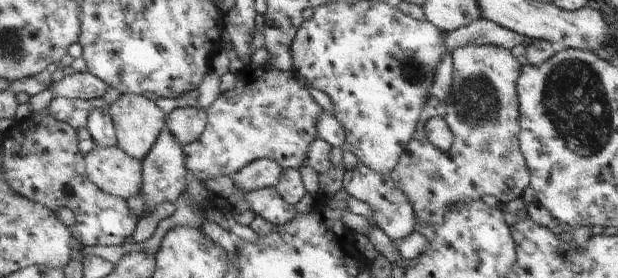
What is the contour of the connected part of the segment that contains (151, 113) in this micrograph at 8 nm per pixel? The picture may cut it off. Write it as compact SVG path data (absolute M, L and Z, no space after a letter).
M121 95L109 109L117 129L117 147L145 161L167 127L167 115L143 95Z

